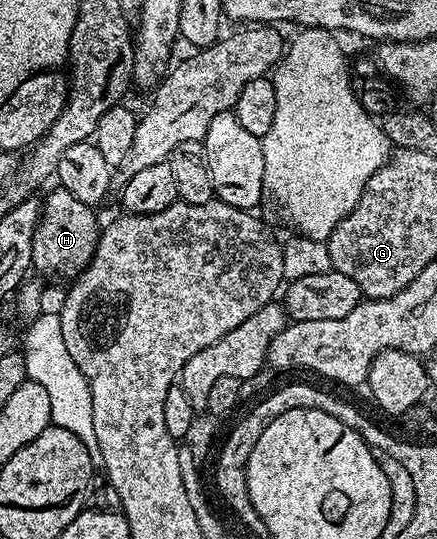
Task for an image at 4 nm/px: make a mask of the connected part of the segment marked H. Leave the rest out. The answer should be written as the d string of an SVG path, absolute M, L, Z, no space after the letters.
M62 188L55 191L41 202L42 214L38 230L33 240L33 266L37 271L56 274L59 278L74 280L93 260L99 243L101 222L94 218L92 207L81 204L73 192Z

